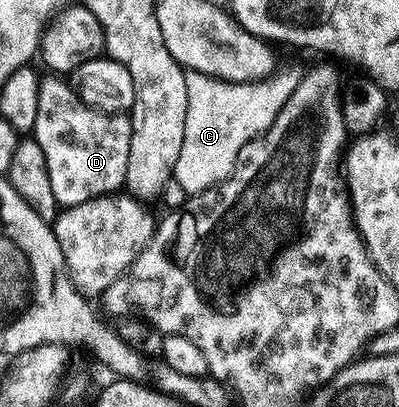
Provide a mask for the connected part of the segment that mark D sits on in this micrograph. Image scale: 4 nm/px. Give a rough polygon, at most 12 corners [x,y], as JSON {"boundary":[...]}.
{"boundary":[[45,80],[34,140],[57,206],[125,188],[132,122]]}

